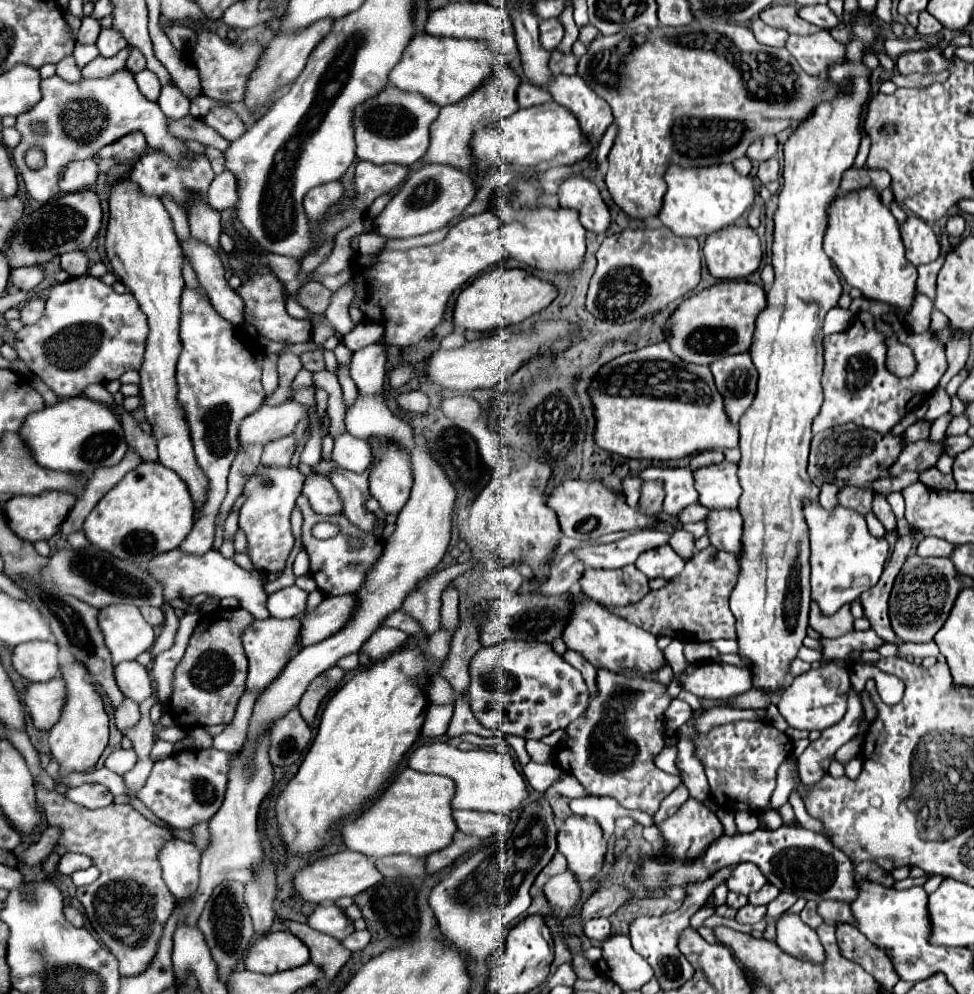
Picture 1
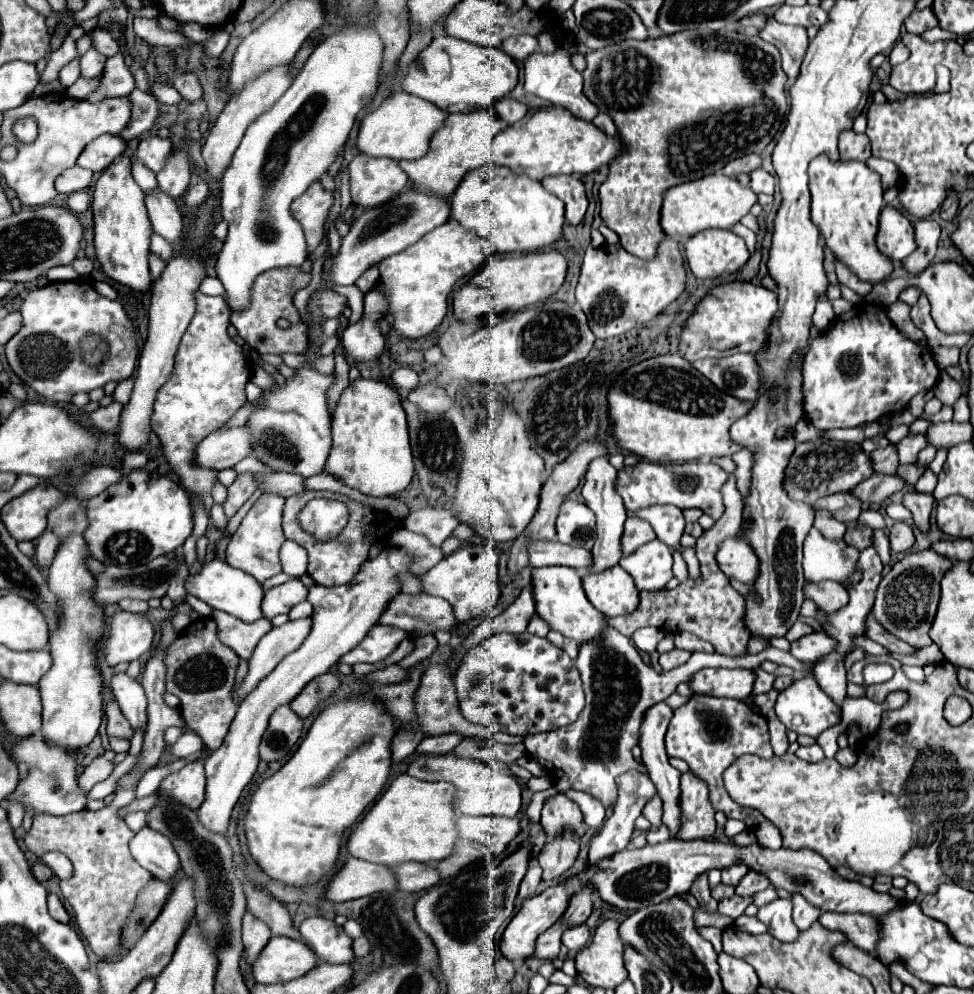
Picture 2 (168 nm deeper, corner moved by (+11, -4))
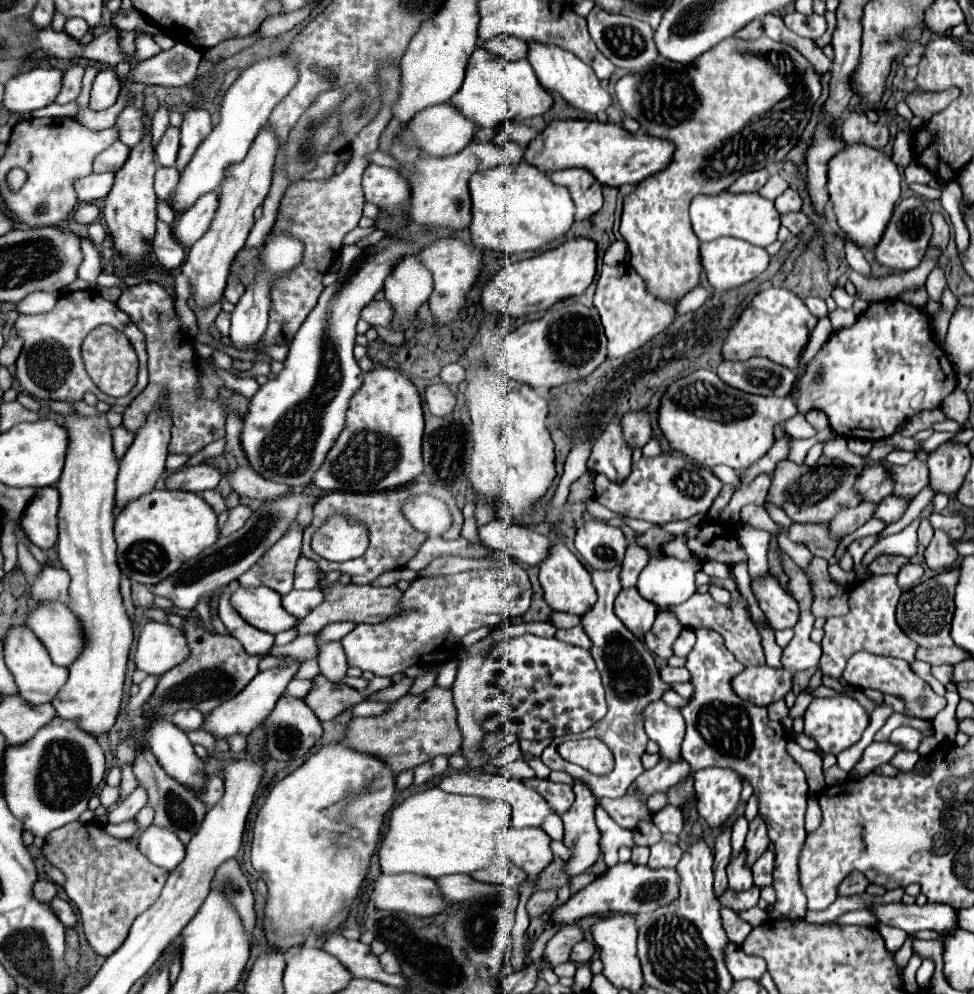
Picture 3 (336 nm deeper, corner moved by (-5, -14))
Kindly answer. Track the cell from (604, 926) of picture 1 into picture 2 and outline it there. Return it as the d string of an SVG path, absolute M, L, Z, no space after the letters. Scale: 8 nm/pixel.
M586 924L574 926L562 934L562 944L570 950L582 950L590 940L590 930Z

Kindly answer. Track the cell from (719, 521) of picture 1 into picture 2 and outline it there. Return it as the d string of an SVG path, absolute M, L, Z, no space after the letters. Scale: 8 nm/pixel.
M732 536L724 542L724 546L720 546L716 560L720 570L728 576L732 588L740 592L744 598L748 598L754 590L760 572L758 556L754 554L752 546L746 540Z

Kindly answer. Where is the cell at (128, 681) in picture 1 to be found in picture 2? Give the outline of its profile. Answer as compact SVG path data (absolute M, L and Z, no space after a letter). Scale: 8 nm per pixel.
M114 674L112 678L112 692L116 696L116 702L130 722L134 730L146 730L146 694L138 680L126 676L126 674Z

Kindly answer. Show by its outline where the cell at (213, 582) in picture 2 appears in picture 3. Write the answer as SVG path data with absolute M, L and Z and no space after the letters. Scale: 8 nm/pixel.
M238 586L238 590L232 592L230 596L230 604L248 624L270 634L290 630L298 624L298 620L282 608L280 594L266 586L260 588Z

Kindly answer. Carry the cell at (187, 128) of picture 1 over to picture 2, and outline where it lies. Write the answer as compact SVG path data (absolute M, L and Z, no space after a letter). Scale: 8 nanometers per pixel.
M136 88L136 90L128 96L128 100L130 100L130 104L132 104L132 118L130 118L128 126L120 132L120 138L122 138L124 142L130 142L130 140L138 138L140 134L152 130L152 126L156 124L158 114L160 114L154 96L150 96L148 92L142 92L142 90Z

